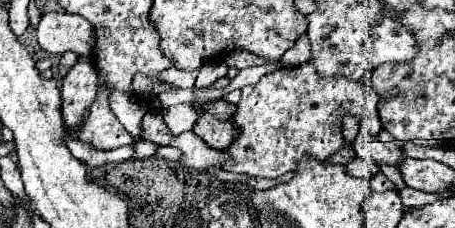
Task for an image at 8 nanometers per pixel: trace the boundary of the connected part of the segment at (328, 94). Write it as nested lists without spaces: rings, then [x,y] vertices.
[[[312,62],[280,68],[262,76],[256,86],[244,86],[234,116],[240,136],[234,140],[234,146],[228,148],[230,160],[226,170],[278,178],[296,170],[302,158],[326,160],[346,144],[342,118],[354,116],[358,122],[366,118],[364,90],[364,84],[350,82],[350,78],[342,78],[340,74],[336,74],[336,78],[320,78]]]

